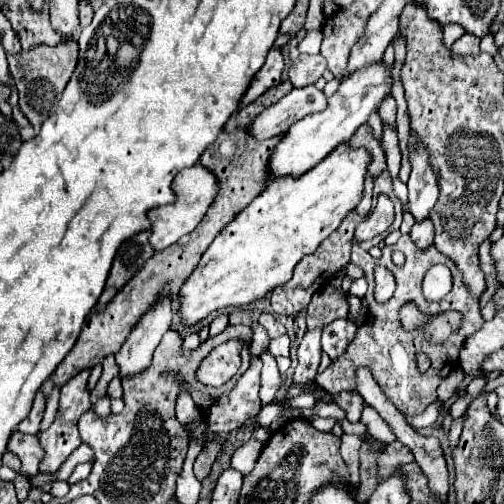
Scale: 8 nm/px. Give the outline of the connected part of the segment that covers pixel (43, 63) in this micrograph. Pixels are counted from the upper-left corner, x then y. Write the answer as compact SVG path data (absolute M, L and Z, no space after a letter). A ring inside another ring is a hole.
M68 40L60 42L56 48L50 46L36 46L28 52L20 54L8 54L8 64L10 64L10 74L14 78L16 90L20 92L20 110L26 114L34 130L38 132L42 122L54 112L74 68L78 62L78 44Z

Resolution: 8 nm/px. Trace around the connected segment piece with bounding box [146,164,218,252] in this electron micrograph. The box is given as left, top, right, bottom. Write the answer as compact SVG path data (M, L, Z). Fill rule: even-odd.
M196 164L190 166L186 170L182 170L174 182L172 182L172 190L176 194L176 202L166 204L166 206L158 206L148 210L146 216L150 216L152 228L150 228L150 246L154 248L154 252L160 252L172 244L176 244L182 236L190 234L202 220L202 216L206 214L206 210L210 208L214 196L218 194L218 184L212 172L208 172L204 166Z

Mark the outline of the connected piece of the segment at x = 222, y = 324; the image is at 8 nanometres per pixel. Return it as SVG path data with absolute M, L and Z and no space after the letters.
M226 314L218 315L209 326L209 336L213 337L221 333L226 327L229 316Z

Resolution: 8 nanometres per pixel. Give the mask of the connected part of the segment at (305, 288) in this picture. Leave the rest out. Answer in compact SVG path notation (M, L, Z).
M352 210L344 222L338 226L338 230L334 230L334 234L330 234L314 254L308 254L306 258L302 258L296 268L294 268L294 276L292 280L288 280L286 284L278 286L272 290L270 294L270 302L276 314L280 316L290 316L290 314L298 314L300 310L304 310L310 302L310 298L314 296L314 292L318 292L320 288L324 288L332 276L336 272L340 272L348 262L350 262L350 246L352 246L352 238L354 238L354 228L360 222L360 216Z

